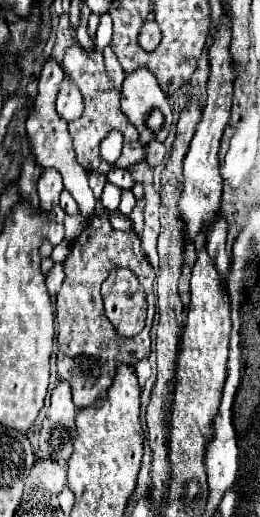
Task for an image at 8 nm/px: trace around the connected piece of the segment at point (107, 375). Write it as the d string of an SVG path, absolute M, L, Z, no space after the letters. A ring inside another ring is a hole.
M92 216L88 220L88 226L76 238L70 256L64 260L64 272L66 272L66 280L56 296L56 314L58 314L58 328L60 328L56 364L58 364L60 378L70 382L72 386L74 404L78 408L86 408L96 402L96 398L102 394L102 388L110 386L118 364L134 366L138 360L148 358L150 328L152 328L154 302L156 302L152 284L156 274L140 248L138 234L116 232L110 226L108 216ZM118 266L128 266L138 276L148 296L146 328L134 338L118 336L118 332L114 330L114 326L110 324L104 312L101 286L106 280L106 274L110 274Z

